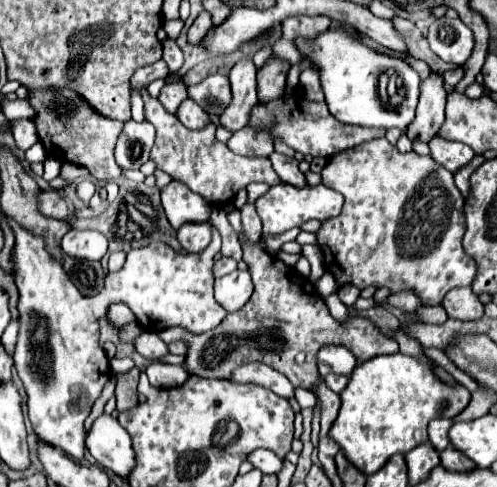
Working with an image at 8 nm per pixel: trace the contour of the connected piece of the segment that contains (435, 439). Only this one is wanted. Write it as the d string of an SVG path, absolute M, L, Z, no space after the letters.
M435 419L429 423L429 441L437 451L443 451L449 445L449 427L453 425L451 419Z

